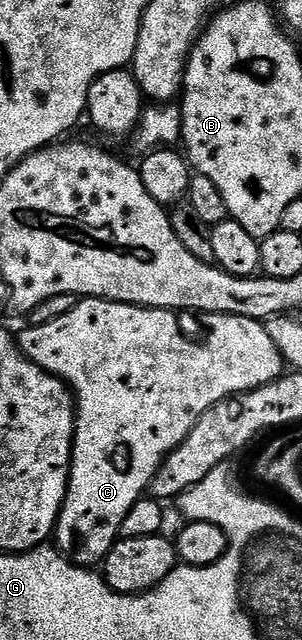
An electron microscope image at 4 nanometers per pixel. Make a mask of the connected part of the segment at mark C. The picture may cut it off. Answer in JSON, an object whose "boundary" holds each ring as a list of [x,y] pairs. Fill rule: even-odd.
{"boundary":[[[93,298],[79,299],[78,304],[68,314],[56,318],[52,322],[30,324],[21,333],[17,333],[18,347],[33,364],[38,365],[43,372],[50,372],[59,380],[66,381],[75,401],[76,419],[74,421],[74,452],[70,455],[70,481],[66,487],[66,497],[58,515],[58,526],[54,529],[53,539],[56,547],[63,556],[73,560],[79,566],[98,566],[105,560],[112,550],[112,546],[120,538],[118,531],[132,506],[136,501],[143,499],[149,489],[156,470],[162,464],[163,458],[188,438],[192,426],[216,402],[234,396],[238,392],[250,392],[261,384],[271,384],[284,372],[282,351],[272,342],[269,327],[263,321],[253,320],[247,316],[229,316],[223,312],[203,312],[197,318],[181,320],[177,311],[168,308],[137,308],[134,304],[121,304],[115,300],[96,300]]]}

